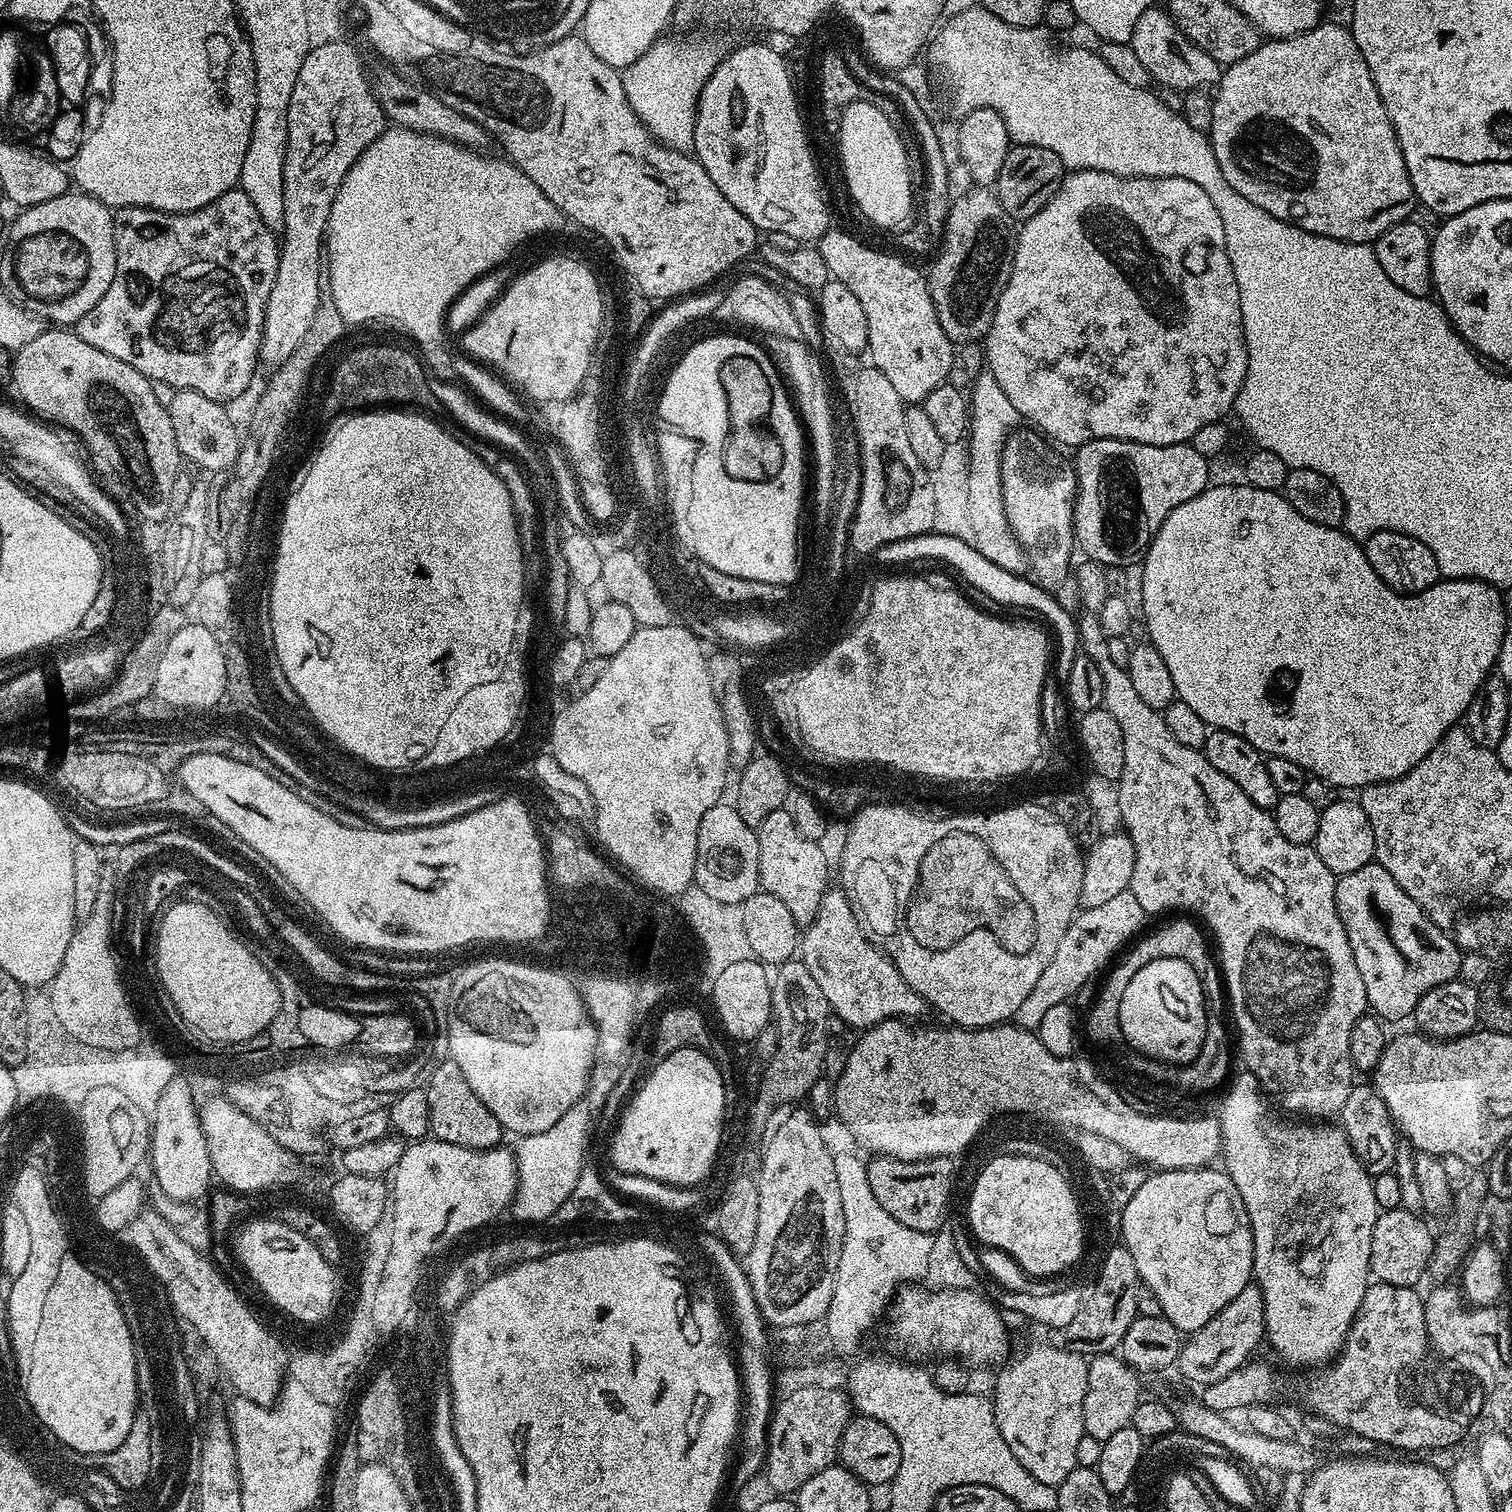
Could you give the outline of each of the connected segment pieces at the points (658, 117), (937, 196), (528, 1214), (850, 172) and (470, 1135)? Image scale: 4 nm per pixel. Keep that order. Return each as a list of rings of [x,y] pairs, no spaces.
[[[668,38],[661,39],[652,45],[650,51],[642,54],[642,58],[623,69],[622,79],[628,95],[628,105],[636,111],[636,117],[661,145],[677,150],[691,149],[696,113],[713,71],[708,60],[672,46]]]
[[[855,43],[852,44],[843,45],[842,48],[844,61],[850,70],[850,74],[854,74],[854,78],[858,78],[864,84],[865,89],[872,90],[872,88],[877,88],[878,91],[885,92],[888,96],[893,96],[908,111],[908,116],[912,119],[912,124],[916,127],[917,134],[920,135],[920,144],[924,147],[924,160],[928,163],[926,222],[930,225],[930,234],[934,238],[943,237],[944,223],[948,217],[948,209],[950,207],[950,195],[948,196],[948,164],[944,161],[944,148],[940,145],[940,136],[936,133],[936,128],[932,125],[931,118],[924,113],[923,106],[916,101],[916,98],[918,98],[917,93],[907,89],[906,86],[900,84],[894,77],[888,76],[887,73],[881,72],[879,68],[869,63],[865,53]]]
[[[604,1059],[597,1061],[592,1067],[587,1090],[554,1126],[536,1135],[517,1139],[514,1155],[518,1186],[511,1203],[511,1214],[524,1222],[546,1222],[560,1208],[578,1182],[582,1167],[586,1163],[586,1146],[594,1134],[594,1128],[610,1094],[621,1080],[616,1067],[608,1066]]]
[[[865,98],[846,106],[841,116],[838,137],[840,164],[844,167],[848,192],[860,207],[861,214],[880,228],[899,229],[914,212],[912,168],[908,165],[908,152],[904,149],[899,130],[892,125],[891,118],[870,100]]]
[[[444,1058],[433,1070],[432,1077],[426,1083],[426,1091],[430,1102],[430,1132],[435,1139],[453,1143],[454,1146],[472,1148],[474,1151],[486,1151],[497,1147],[502,1141],[500,1139],[506,1136],[498,1118],[494,1118],[478,1094],[470,1090],[462,1070],[451,1058]]]

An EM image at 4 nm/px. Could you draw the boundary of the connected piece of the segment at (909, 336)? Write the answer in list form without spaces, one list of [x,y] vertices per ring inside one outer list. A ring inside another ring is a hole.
[[[836,226],[829,227],[828,231],[820,237],[818,247],[822,254],[823,260],[826,261],[826,270],[831,279],[842,282],[848,287],[852,293],[858,298],[858,303],[861,304],[863,312],[866,314],[866,326],[868,327],[868,347],[867,355],[872,355],[871,363],[878,370],[882,370],[882,374],[886,374],[886,379],[894,385],[894,390],[898,394],[898,398],[902,398],[905,405],[920,406],[923,405],[924,399],[932,390],[938,386],[942,386],[953,375],[954,372],[954,345],[952,339],[946,334],[946,330],[942,330],[942,322],[938,322],[938,314],[934,302],[930,298],[930,290],[928,289],[928,281],[923,271],[919,272],[912,264],[907,264],[904,260],[899,260],[896,256],[891,256],[888,252],[879,252],[876,248],[871,248],[868,244],[863,244],[856,236],[851,236],[848,232],[839,232]]]

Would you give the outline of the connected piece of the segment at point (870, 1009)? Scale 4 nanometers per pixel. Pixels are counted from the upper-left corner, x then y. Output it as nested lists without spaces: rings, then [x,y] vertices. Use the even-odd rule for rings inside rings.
[[[835,888],[825,892],[818,914],[801,935],[800,959],[821,987],[833,1015],[859,1030],[889,1018],[911,1020],[926,1008],[926,1002],[905,983],[891,959],[864,933],[849,897]]]

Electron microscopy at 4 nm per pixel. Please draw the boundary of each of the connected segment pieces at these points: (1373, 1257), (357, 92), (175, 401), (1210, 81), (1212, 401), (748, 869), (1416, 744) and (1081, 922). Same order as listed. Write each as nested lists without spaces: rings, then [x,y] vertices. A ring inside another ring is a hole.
[[[1407,1207],[1390,1208],[1381,1211],[1374,1222],[1374,1234],[1370,1238],[1370,1266],[1368,1271],[1373,1281],[1390,1286],[1403,1288],[1416,1288],[1419,1280],[1425,1278],[1429,1271],[1429,1264],[1433,1262],[1434,1232],[1430,1230],[1412,1212],[1407,1212]]]
[[[332,39],[329,44],[309,47],[302,62],[302,70],[298,70],[298,82],[294,82],[294,94],[290,94],[282,182],[284,191],[282,247],[276,281],[266,302],[264,337],[260,340],[259,363],[272,370],[279,370],[298,350],[299,344],[306,337],[306,332],[310,330],[311,323],[314,322],[319,300],[318,274],[321,265],[319,254],[322,250],[322,240],[328,230],[328,219],[334,206],[334,198],[354,162],[358,162],[361,154],[382,135],[386,127],[384,108],[375,94],[373,81],[370,76],[368,80],[368,72],[364,69],[359,54],[351,47],[353,47],[351,43],[341,39]]]
[[[176,390],[171,394],[172,401],[169,399],[166,407],[181,457],[187,463],[189,460],[190,463],[205,468],[208,474],[229,471],[239,456],[242,436],[235,424],[230,422],[227,407],[197,392]]]
[[[1153,6],[1144,11],[1142,18],[1138,18],[1134,26],[1130,43],[1134,54],[1138,54],[1142,66],[1146,66],[1149,77],[1155,83],[1157,80],[1168,88],[1177,88],[1180,94],[1187,93],[1189,90],[1208,90],[1220,83],[1221,64],[1214,58],[1210,58],[1210,54],[1203,52],[1178,27],[1171,14],[1163,7]]]
[[[1081,168],[1072,170],[1064,177],[1060,184],[1060,189],[1034,214],[1029,220],[1023,221],[1019,225],[1016,234],[1016,249],[1014,250],[1014,262],[1010,270],[1010,278],[998,298],[996,313],[992,319],[992,325],[988,335],[982,341],[983,345],[983,363],[987,371],[992,372],[997,379],[998,385],[1005,392],[1014,406],[1014,410],[1020,418],[1028,419],[1029,425],[1035,426],[1049,441],[1057,440],[1060,444],[1065,444],[1069,450],[1075,450],[1080,445],[1090,442],[1091,440],[1129,440],[1139,444],[1153,444],[1154,446],[1170,446],[1171,444],[1186,444],[1191,441],[1202,426],[1210,426],[1210,422],[1218,422],[1227,417],[1227,412],[1233,411],[1236,396],[1240,392],[1242,382],[1246,378],[1246,366],[1248,365],[1248,351],[1246,350],[1246,338],[1244,337],[1244,327],[1242,326],[1242,306],[1238,298],[1238,282],[1234,282],[1234,270],[1230,266],[1230,258],[1226,250],[1226,230],[1218,210],[1214,210],[1214,202],[1210,202],[1210,194],[1198,186],[1198,182],[1190,182],[1186,178],[1177,176],[1115,176],[1109,172],[1099,172],[1093,168]]]
[[[731,803],[715,804],[698,826],[698,846],[696,847],[695,887],[700,887],[701,897],[712,902],[739,905],[750,894],[761,891],[758,874],[758,838],[756,829],[742,822],[742,814]]]
[[[1245,483],[1205,488],[1194,498],[1190,498],[1190,502],[1182,502],[1182,506],[1178,506],[1169,514],[1166,522],[1162,522],[1158,534],[1150,542],[1147,552],[1142,557],[1143,564],[1144,569],[1140,572],[1140,604],[1144,607],[1144,624],[1148,627],[1147,639],[1158,650],[1158,654],[1162,654],[1163,660],[1166,661],[1166,666],[1170,669],[1170,678],[1174,678],[1174,690],[1178,699],[1186,702],[1186,706],[1193,708],[1197,712],[1198,718],[1202,718],[1213,729],[1221,728],[1246,738],[1246,742],[1250,742],[1259,752],[1263,752],[1265,757],[1281,756],[1282,758],[1290,758],[1290,762],[1298,762],[1302,765],[1305,772],[1324,780],[1328,784],[1332,784],[1337,790],[1343,790],[1343,788],[1359,790],[1367,788],[1370,784],[1381,784],[1387,780],[1399,780],[1414,765],[1422,762],[1422,758],[1426,758],[1426,754],[1430,754],[1430,750],[1434,750],[1434,746],[1438,741],[1451,728],[1457,727],[1465,719],[1465,713],[1471,705],[1476,692],[1489,679],[1490,673],[1497,667],[1500,659],[1500,647],[1504,641],[1504,633],[1506,631],[1506,625],[1504,625],[1506,623],[1504,597],[1501,589],[1493,588],[1491,584],[1481,580],[1449,580],[1441,578],[1436,581],[1433,588],[1427,588],[1427,590],[1419,594],[1395,592],[1389,584],[1382,582],[1382,578],[1378,578],[1374,566],[1370,566],[1370,562],[1366,558],[1363,547],[1353,540],[1347,532],[1340,528],[1327,528],[1318,522],[1310,522],[1310,518],[1302,518],[1302,514],[1298,514],[1298,510],[1294,510],[1294,506],[1290,506],[1290,502],[1286,502],[1286,498],[1280,492],[1250,488]]]
[[[1131,890],[1118,894],[1115,898],[1109,898],[1102,906],[1084,908],[1066,930],[1066,934],[1062,934],[1062,942],[1058,942],[1058,950],[1054,950],[1050,966],[1042,970],[1042,978],[1038,978],[1026,1002],[1018,1006],[1014,1017],[1015,1023],[1029,1030],[1039,1029],[1043,1016],[1050,1011],[1050,1006],[1071,1001],[1071,996],[1084,988],[1081,980],[1097,966],[1104,968],[1145,927],[1144,920],[1146,913]]]

